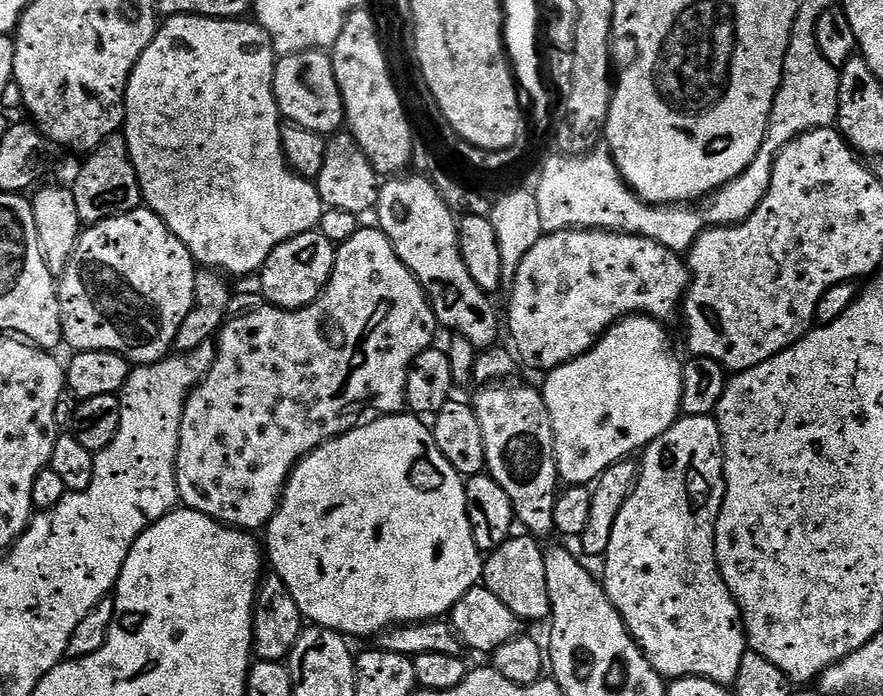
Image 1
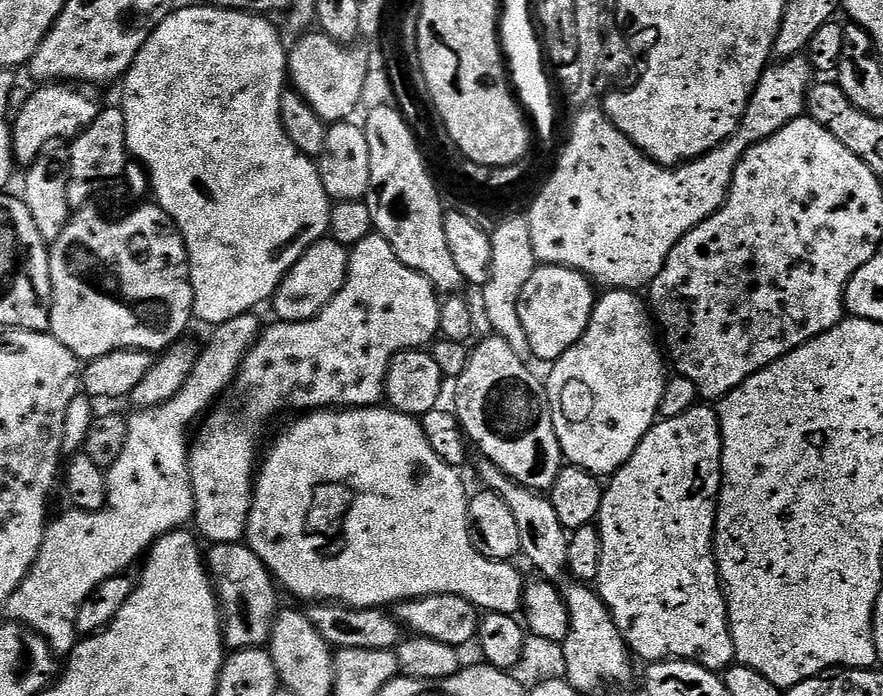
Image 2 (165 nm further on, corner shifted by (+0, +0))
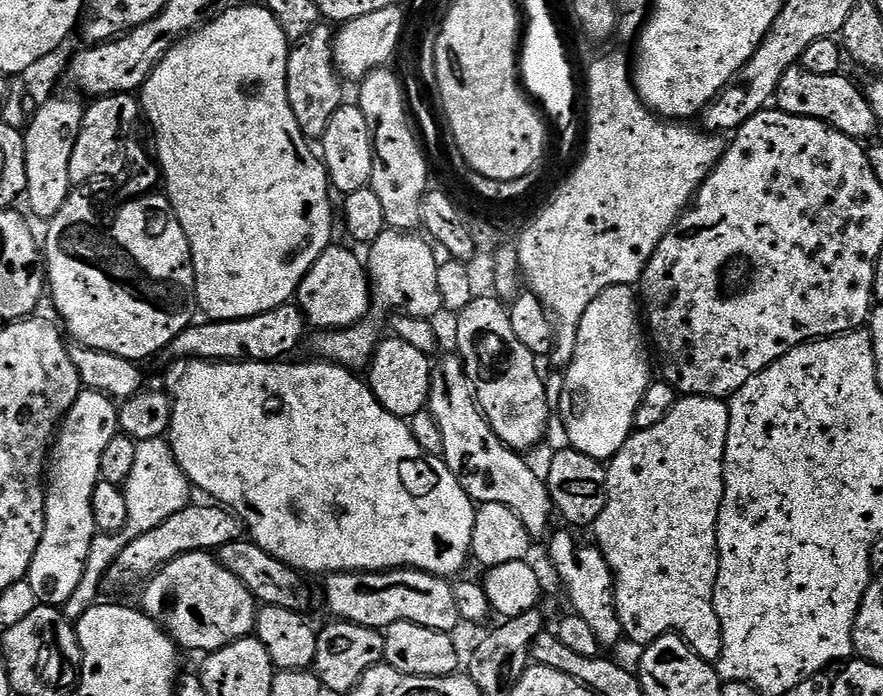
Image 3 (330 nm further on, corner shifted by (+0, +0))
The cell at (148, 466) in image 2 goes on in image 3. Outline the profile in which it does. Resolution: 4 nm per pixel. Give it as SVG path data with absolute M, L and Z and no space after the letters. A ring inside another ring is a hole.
M164 438L139 441L138 462L134 462L134 471L130 473L130 478L122 487L126 494L128 521L119 534L97 534L93 538L82 582L78 582L78 590L74 590L74 594L62 608L64 615L73 622L79 620L87 608L97 603L96 595L102 592L104 576L114 558L122 554L125 543L138 538L138 534L146 534L146 530L154 530L154 526L166 522L170 514L178 514L178 510L187 508L194 495L194 489L188 482L188 475L178 466L172 453L172 446Z

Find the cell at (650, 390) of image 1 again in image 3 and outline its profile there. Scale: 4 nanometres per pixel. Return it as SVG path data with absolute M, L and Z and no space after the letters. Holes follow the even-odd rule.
M619 284L590 302L586 314L582 314L574 358L566 365L568 373L560 392L567 443L601 462L611 461L632 435L638 406L642 406L642 398L654 382L637 296L635 287Z

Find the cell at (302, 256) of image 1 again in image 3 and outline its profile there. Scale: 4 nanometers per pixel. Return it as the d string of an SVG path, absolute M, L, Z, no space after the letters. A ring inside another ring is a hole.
M336 247L327 248L314 266L310 266L294 297L304 319L316 330L352 328L367 317L364 315L368 312L368 303L371 305L374 300L365 261L361 257L359 260L348 248Z

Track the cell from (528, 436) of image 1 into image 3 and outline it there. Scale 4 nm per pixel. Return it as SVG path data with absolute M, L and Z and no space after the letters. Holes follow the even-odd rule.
M495 295L473 297L457 320L455 351L464 363L482 414L506 446L527 453L527 448L534 447L548 428L548 392L536 369L538 358L518 342L511 311Z

